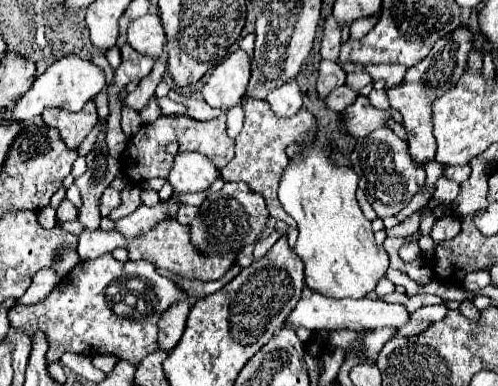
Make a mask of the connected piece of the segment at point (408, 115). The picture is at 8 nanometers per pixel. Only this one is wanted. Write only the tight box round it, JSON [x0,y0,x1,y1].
[389,26,473,168]

